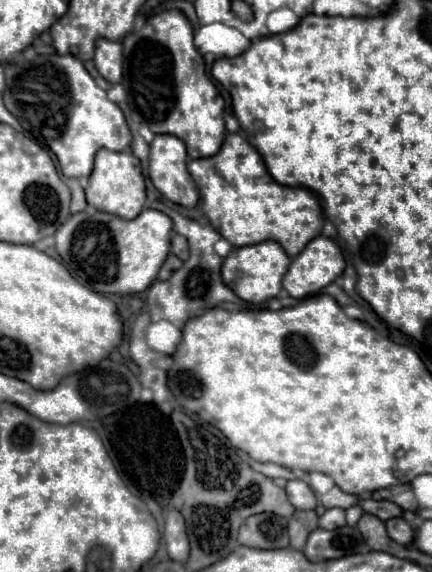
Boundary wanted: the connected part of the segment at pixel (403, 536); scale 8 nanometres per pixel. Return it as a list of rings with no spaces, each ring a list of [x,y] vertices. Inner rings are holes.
[[[388,519],[386,521],[386,529],[388,529],[388,535],[400,543],[400,545],[412,545],[414,541],[414,529],[404,521],[404,519]]]

